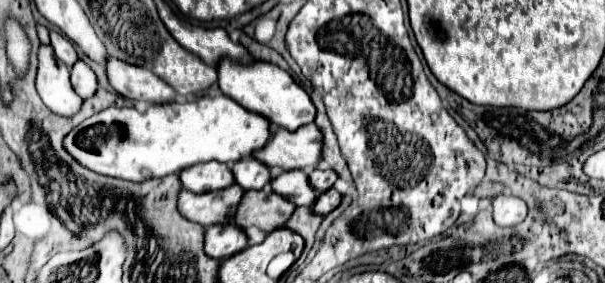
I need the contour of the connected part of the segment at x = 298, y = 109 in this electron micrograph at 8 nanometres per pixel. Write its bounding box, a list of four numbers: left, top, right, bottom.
[217,59,317,131]

